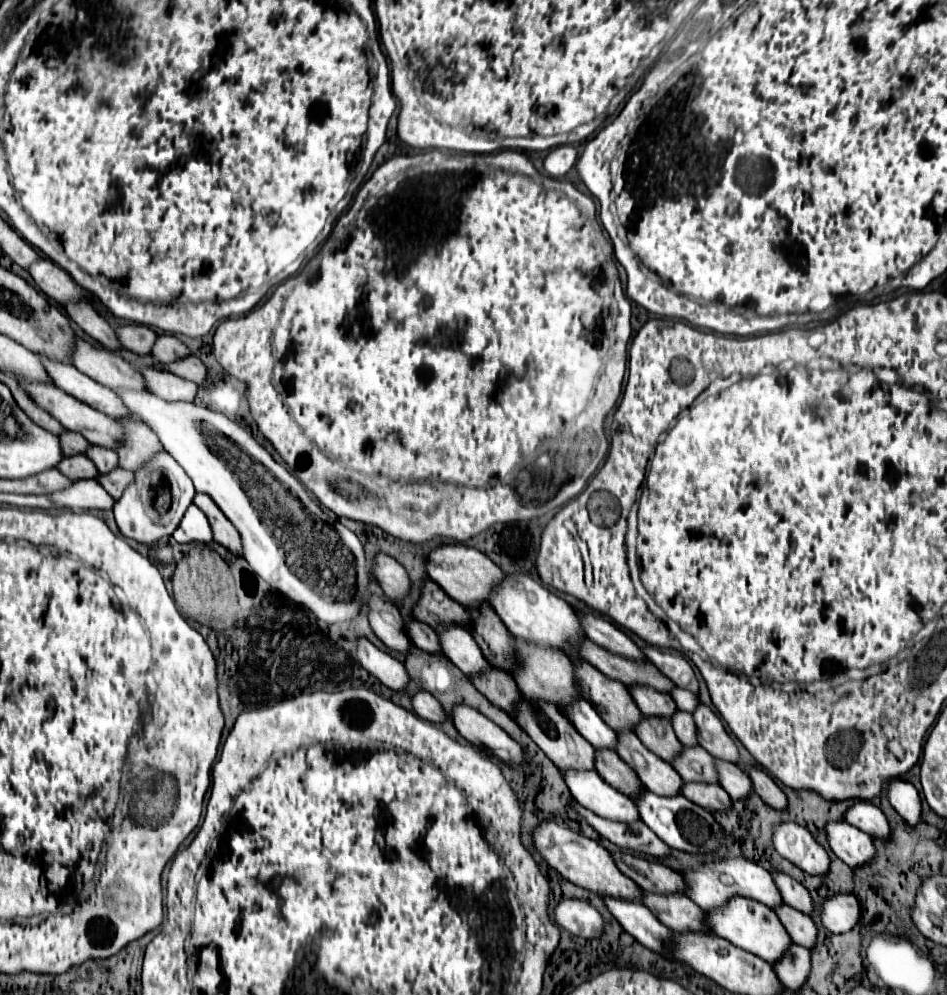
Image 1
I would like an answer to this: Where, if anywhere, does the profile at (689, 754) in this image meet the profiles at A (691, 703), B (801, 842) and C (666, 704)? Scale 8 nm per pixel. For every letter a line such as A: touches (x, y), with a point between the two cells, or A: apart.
A: apart
B: apart
C: apart

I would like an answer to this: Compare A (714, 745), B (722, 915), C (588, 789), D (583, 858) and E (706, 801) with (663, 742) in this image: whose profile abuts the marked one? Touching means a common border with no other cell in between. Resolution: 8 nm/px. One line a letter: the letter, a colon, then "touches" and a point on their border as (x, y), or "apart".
A: apart
B: apart
C: apart
D: apart
E: apart

